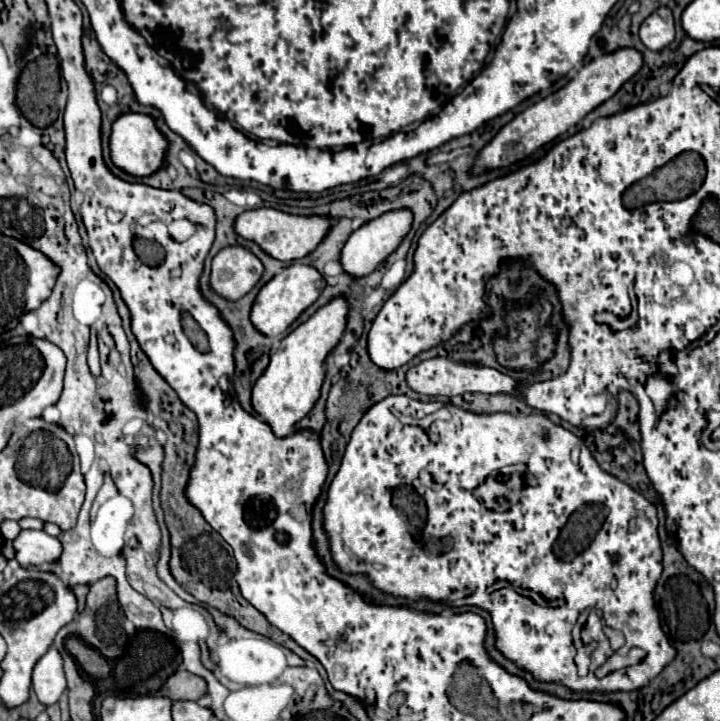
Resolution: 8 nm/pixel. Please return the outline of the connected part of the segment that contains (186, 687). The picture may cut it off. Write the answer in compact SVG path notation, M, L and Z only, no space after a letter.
M183 666L163 684L161 696L171 696L171 700L199 700L207 694L207 682L201 676L187 672Z

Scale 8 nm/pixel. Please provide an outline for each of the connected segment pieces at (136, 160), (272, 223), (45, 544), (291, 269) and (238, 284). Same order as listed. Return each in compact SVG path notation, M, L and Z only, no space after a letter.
M129 112L119 116L113 122L113 132L111 132L111 160L115 166L121 170L133 174L133 176L151 176L157 170L163 168L165 156L167 156L169 140L165 134L155 126L153 116L149 114L137 114Z
M255 208L243 212L235 220L235 232L247 240L257 242L265 252L269 252L277 260L297 260L311 254L323 236L327 236L327 228L331 228L335 220L331 216L297 216L287 214L275 208Z
M21 530L13 544L17 550L15 558L23 568L49 568L59 560L59 552L63 552L59 540L43 530Z
M289 264L281 274L273 276L257 294L251 310L251 322L259 332L267 336L279 336L299 318L305 308L309 308L319 298L319 292L323 292L323 276L319 276L317 268L305 264Z
M223 248L211 266L211 288L227 300L243 298L263 274L263 262L247 248Z

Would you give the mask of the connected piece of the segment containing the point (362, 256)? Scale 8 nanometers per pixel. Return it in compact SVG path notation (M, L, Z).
M399 208L399 212L385 212L383 216L369 220L361 228L357 228L343 246L341 250L343 270L349 272L351 276L371 274L389 254L393 254L399 248L409 230L411 230L411 212L407 212L407 208Z

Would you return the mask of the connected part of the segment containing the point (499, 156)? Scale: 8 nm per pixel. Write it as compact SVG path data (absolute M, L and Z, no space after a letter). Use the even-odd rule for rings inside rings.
M619 48L611 54L603 54L603 56L591 60L577 72L577 76L567 86L549 94L547 98L539 100L537 104L529 106L527 110L517 114L507 126L503 126L499 130L499 134L479 152L473 172L479 174L483 170L505 168L505 166L533 154L537 148L555 140L557 136L565 134L581 118L585 118L591 110L595 110L605 100L609 100L629 78L633 78L641 70L641 66L643 66L643 56L635 48Z

